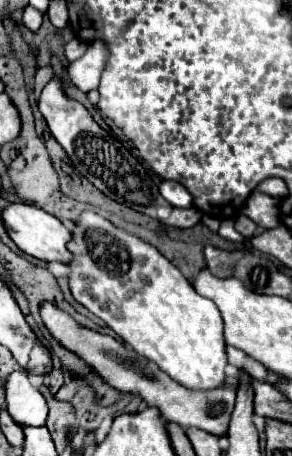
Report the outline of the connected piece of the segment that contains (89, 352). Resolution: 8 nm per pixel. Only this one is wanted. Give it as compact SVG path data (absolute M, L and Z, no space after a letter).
M49 301L41 303L39 313L41 313L41 321L45 323L51 337L59 345L63 345L71 353L75 353L79 359L83 359L85 365L91 367L99 377L103 377L113 389L127 393L127 395L141 397L141 401L147 407L159 409L165 421L175 421L183 429L197 427L197 429L203 429L213 435L227 433L229 419L231 419L233 405L235 405L233 389L225 389L225 387L207 389L207 391L205 389L203 391L201 389L185 389L185 385L177 385L177 381L167 377L167 373L161 373L161 369L157 369L157 365L153 365L153 361L149 361L147 357L133 353L133 349L127 349L125 343L113 339L111 335L103 335L103 333L97 333L93 329L79 325L69 313L59 309L57 305L53 305Z

